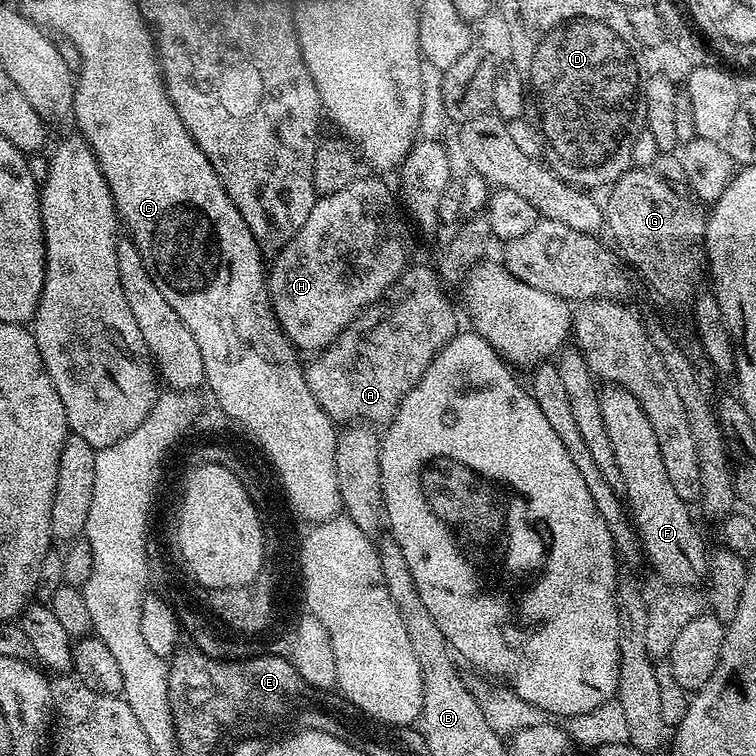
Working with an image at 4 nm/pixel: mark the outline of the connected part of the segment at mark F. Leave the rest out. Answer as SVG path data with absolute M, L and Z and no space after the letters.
M604 386L599 389L599 393L602 422L606 426L606 434L610 434L610 446L614 446L614 462L618 462L618 470L622 474L626 508L646 557L646 564L648 562L656 571L658 579L665 580L668 583L665 585L672 588L696 588L703 585L708 579L710 552L709 549L704 549L704 540L688 513L689 505L670 483L670 474L666 474L666 462L662 462L662 446L658 442L658 434L654 434L654 426L650 426L650 418L646 418L646 410L642 410L638 400L625 388Z

